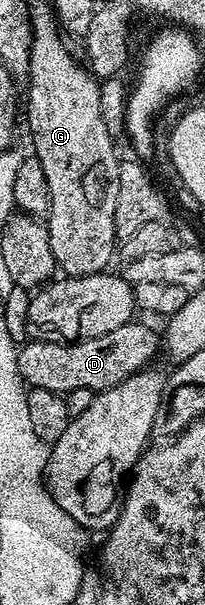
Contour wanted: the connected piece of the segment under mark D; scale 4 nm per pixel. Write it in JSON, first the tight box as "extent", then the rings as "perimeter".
{"extent":[18,321,160,393],"perimeter":[[[131,321],[120,325],[120,329],[112,329],[112,333],[104,333],[104,337],[95,339],[80,339],[77,341],[54,341],[58,343],[33,343],[27,342],[18,352],[18,372],[25,381],[27,388],[48,389],[65,393],[72,389],[92,389],[95,393],[106,391],[120,381],[132,377],[138,371],[149,368],[150,363],[160,351],[160,335],[150,327],[145,327],[139,321]]]}

